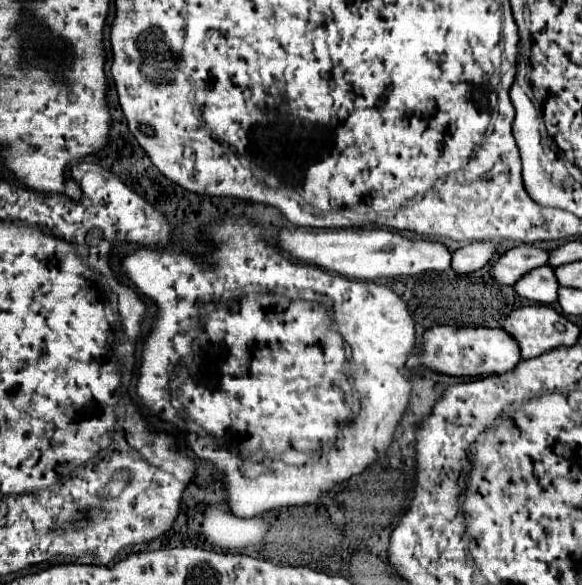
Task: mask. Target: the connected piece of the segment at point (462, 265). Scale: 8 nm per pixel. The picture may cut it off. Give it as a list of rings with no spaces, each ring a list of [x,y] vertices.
[[[471,242],[463,248],[457,248],[451,258],[451,268],[459,274],[475,272],[483,268],[495,256],[497,244],[495,242]]]

